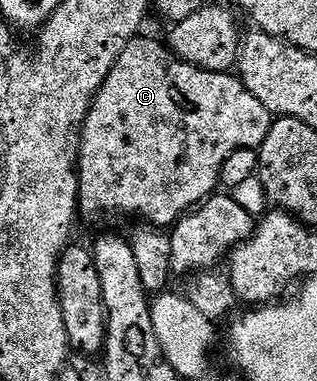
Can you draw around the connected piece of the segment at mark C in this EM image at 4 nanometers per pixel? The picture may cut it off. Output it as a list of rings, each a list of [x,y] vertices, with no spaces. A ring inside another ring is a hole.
[[[136,37],[131,40],[129,45],[125,45],[121,57],[117,57],[109,77],[103,83],[100,91],[96,93],[88,111],[88,117],[82,129],[82,148],[78,163],[79,210],[84,216],[87,214],[91,219],[115,219],[118,215],[140,215],[143,218],[140,220],[146,221],[156,228],[167,229],[178,223],[188,211],[216,194],[221,183],[221,169],[236,149],[246,147],[258,149],[262,145],[271,128],[273,116],[269,109],[265,109],[265,105],[261,105],[261,101],[257,101],[257,97],[253,97],[253,93],[249,93],[243,80],[234,74],[206,71],[200,67],[194,67],[192,63],[186,63],[184,59],[179,58],[166,42],[158,43],[155,39],[143,38]]]

